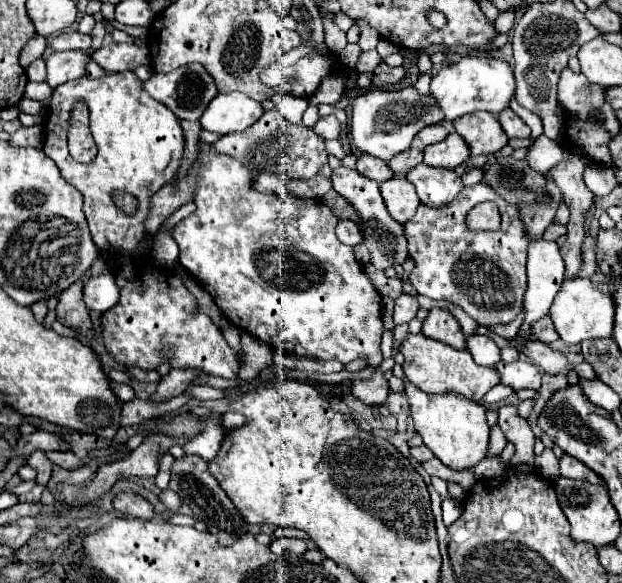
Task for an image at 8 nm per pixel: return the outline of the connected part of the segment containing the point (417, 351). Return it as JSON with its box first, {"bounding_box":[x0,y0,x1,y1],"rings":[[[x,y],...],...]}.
{"bounding_box":[398,333,500,401],"rings":[[[408,333],[406,339],[398,345],[398,351],[404,355],[404,373],[408,377],[410,383],[414,383],[418,389],[426,391],[426,393],[446,393],[446,391],[454,391],[460,393],[472,401],[482,401],[482,397],[500,383],[498,373],[490,367],[480,367],[474,363],[472,355],[466,349],[454,349],[446,343],[428,339],[426,335],[418,333],[412,335]]]}

